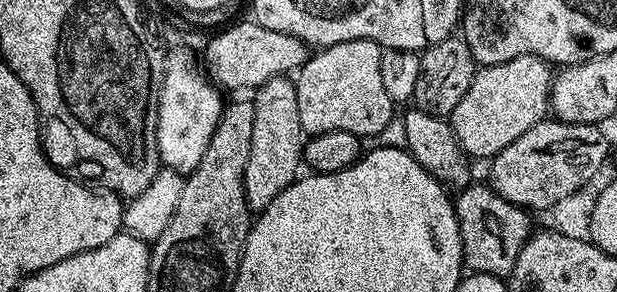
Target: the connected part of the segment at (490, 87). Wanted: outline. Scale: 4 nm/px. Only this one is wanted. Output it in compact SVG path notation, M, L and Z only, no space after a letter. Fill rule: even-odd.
M520 55L508 63L483 65L475 72L472 87L448 115L460 147L471 159L492 159L508 143L520 139L528 127L547 120L550 108L551 66L536 55Z

